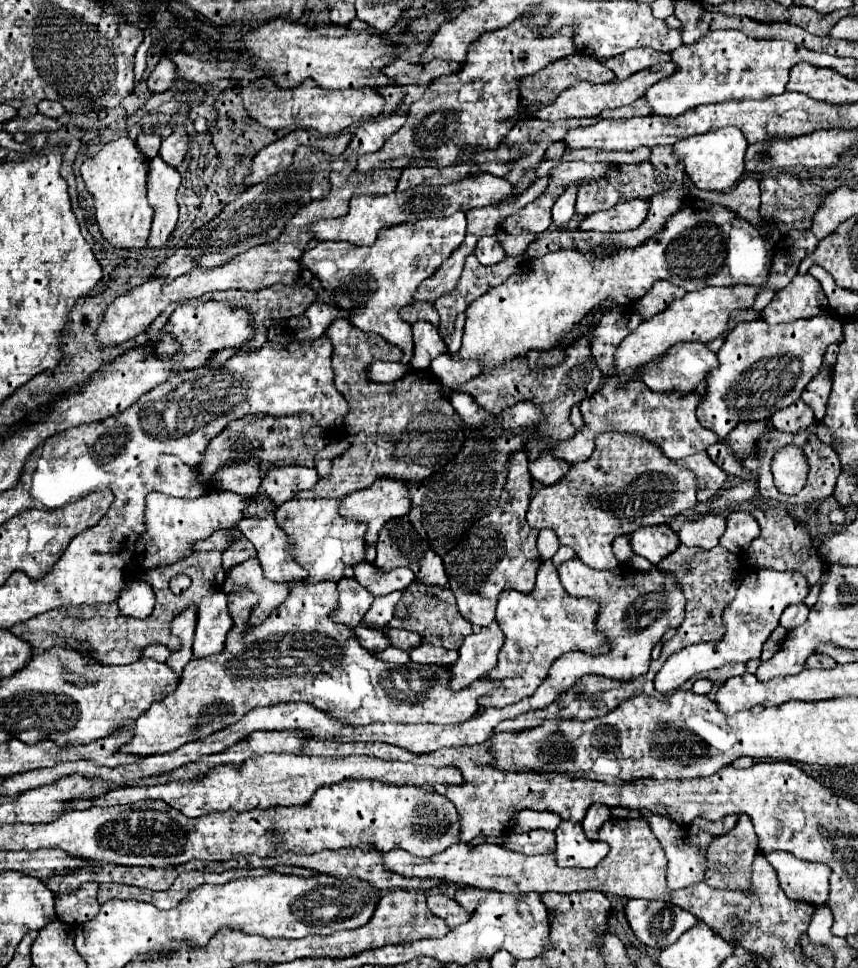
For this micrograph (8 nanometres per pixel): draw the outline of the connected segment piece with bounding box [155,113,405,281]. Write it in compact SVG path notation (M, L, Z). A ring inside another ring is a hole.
M393 113L391 117L385 117L383 121L361 125L347 147L347 151L339 157L321 153L315 147L301 147L295 153L295 161L289 169L283 169L275 175L271 175L267 181L249 187L245 193L241 193L233 203L225 205L219 217L215 217L209 225L203 229L195 231L189 239L187 245L177 249L173 257L169 257L165 263L161 263L155 271L155 277L165 277L165 281L173 281L173 277L185 275L197 267L217 267L229 261L229 257L235 257L237 253L243 253L245 249L253 245L261 245L265 241L273 241L281 235L285 223L297 213L299 207L307 205L313 199L321 199L329 193L329 173L339 171L339 173L353 173L357 167L357 159L361 153L371 153L379 151L385 141L405 123L405 115Z

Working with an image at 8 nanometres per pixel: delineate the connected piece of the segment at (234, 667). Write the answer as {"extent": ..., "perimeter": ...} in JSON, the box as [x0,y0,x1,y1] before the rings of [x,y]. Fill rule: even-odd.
{"extent":[121,513,495,755],"perimeter":[[[265,513],[261,517],[247,517],[237,523],[237,529],[255,545],[257,559],[263,569],[263,575],[277,583],[289,585],[289,597],[281,603],[273,613],[255,627],[249,627],[249,613],[257,607],[257,595],[247,591],[245,587],[233,595],[227,595],[229,615],[233,619],[233,629],[227,637],[225,649],[219,655],[211,655],[205,659],[191,659],[183,671],[183,679],[177,685],[175,693],[151,705],[147,713],[137,719],[135,737],[121,751],[133,755],[153,755],[153,753],[169,753],[185,743],[205,739],[207,735],[221,731],[233,723],[237,723],[245,713],[255,707],[269,707],[285,701],[303,701],[311,703],[325,713],[333,713],[347,725],[367,725],[373,721],[393,721],[393,723],[441,723],[441,725],[457,725],[473,715],[477,715],[479,697],[491,693],[495,689],[493,681],[479,679],[469,689],[461,689],[461,693],[453,693],[449,689],[449,667],[441,665],[389,665],[377,657],[373,657],[367,649],[361,647],[357,635],[351,627],[339,625],[331,619],[331,613],[337,609],[337,585],[335,583],[305,583],[309,573],[291,557],[289,553],[289,537],[275,523],[273,513]]]}

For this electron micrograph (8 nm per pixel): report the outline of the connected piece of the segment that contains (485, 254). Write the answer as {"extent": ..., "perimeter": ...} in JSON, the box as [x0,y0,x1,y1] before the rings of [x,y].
{"extent":[475,237,507,265],"perimeter":[[[481,237],[477,241],[477,249],[475,249],[475,257],[479,259],[481,265],[495,265],[499,261],[503,261],[507,255],[501,247],[501,243],[497,241],[497,237]]]}

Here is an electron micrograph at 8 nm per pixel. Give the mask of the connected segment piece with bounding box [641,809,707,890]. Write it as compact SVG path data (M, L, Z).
M645 809L641 811L641 817L649 821L653 833L657 835L667 853L669 859L667 887L678 890L705 881L705 871L707 871L705 853L687 841L683 827L679 827L675 821L653 815Z

